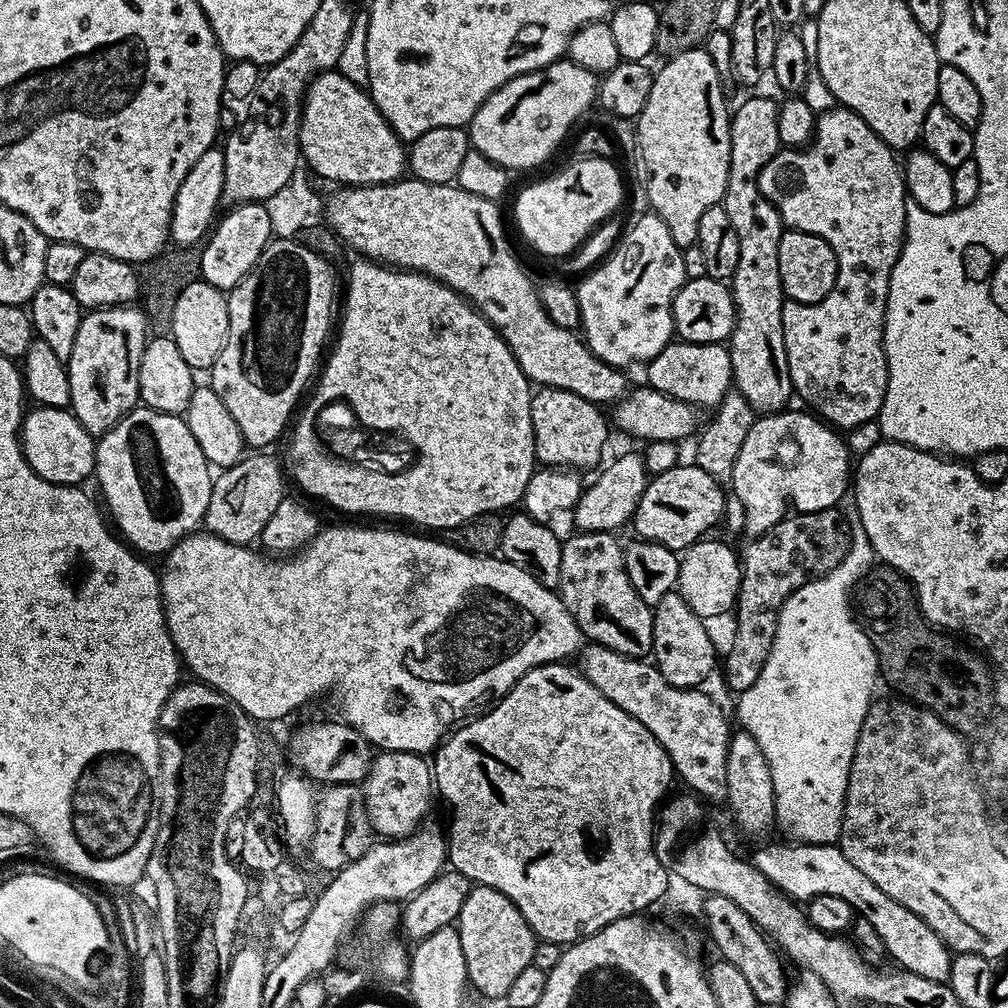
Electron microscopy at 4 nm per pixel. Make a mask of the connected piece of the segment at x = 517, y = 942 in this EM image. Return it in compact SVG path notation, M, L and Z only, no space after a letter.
M485 884L472 886L468 897L462 902L454 927L462 942L462 954L468 971L467 983L471 987L473 984L482 995L492 1000L499 996L500 999L507 997L514 978L531 966L538 943L531 926L522 918L514 902L510 902L506 894Z

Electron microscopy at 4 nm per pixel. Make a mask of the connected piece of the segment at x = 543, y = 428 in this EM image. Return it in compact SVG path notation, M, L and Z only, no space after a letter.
M547 386L541 387L532 397L532 425L534 426L534 450L536 459L544 466L567 466L572 470L592 468L600 460L604 447L608 444L610 420L602 413L601 405L592 404L586 398L570 390L558 390Z

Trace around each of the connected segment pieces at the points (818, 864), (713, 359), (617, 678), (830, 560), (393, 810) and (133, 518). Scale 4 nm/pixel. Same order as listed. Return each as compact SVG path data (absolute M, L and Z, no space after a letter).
M774 842L758 849L754 857L752 857L752 863L760 873L766 876L766 878L770 878L772 884L775 885L776 888L779 888L784 895L790 897L792 900L804 904L819 895L834 895L848 902L849 906L851 906L852 910L857 915L864 916L869 922L872 920L918 919L918 916L914 914L912 910L907 910L906 906L902 906L900 903L895 902L894 898L890 898L888 894L882 894L878 886L875 886L874 882L866 877L866 874L863 874L862 870L859 870L857 864L853 862L851 855L845 849L843 851L840 848L841 845L835 843L803 843L801 846L793 846L791 843L788 844Z
M670 342L655 356L647 361L647 383L666 396L672 396L701 409L715 409L723 400L728 388L733 387L732 363L724 344L686 344Z
M591 642L583 645L578 656L578 667L585 678L614 706L626 710L630 718L638 718L654 738L672 757L674 772L677 777L688 780L691 776L712 776L704 784L712 800L727 801L726 758L730 727L724 712L699 687L679 688L670 682L656 667L655 663L635 656L623 656L601 644Z
M839 507L818 510L817 512L797 512L791 516L785 516L779 520L768 532L749 539L748 545L742 552L742 583L738 597L738 612L740 617L736 620L736 637L732 640L732 649L728 657L723 657L722 672L724 668L724 680L733 688L736 694L750 690L754 682L762 674L766 662L770 658L770 650L774 646L774 638L778 630L778 618L780 607L790 598L790 594L797 592L802 586L806 586L811 580L830 574L844 562L849 548L854 543L854 535L848 529L848 520L840 513Z
M381 751L369 766L368 776L362 781L364 805L368 807L368 819L372 821L373 833L384 838L399 838L411 836L421 827L424 815L432 808L434 800L434 772L423 755L415 752L385 752Z
M137 406L109 432L103 433L96 446L94 480L100 483L104 491L104 500L116 519L118 532L120 527L119 535L140 554L167 554L179 540L192 535L203 525L206 506L210 506L213 479L213 469L202 454L202 446L194 442L194 434L190 434L187 420L170 412L155 412L153 408Z

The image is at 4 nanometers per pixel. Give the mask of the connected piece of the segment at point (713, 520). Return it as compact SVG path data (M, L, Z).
M680 462L675 468L666 470L665 473L660 473L649 479L634 515L635 535L641 540L649 540L673 550L687 550L697 540L707 537L711 533L708 531L723 518L724 492L725 489L719 481L708 474L706 470L700 469L695 462L688 462L688 464Z

